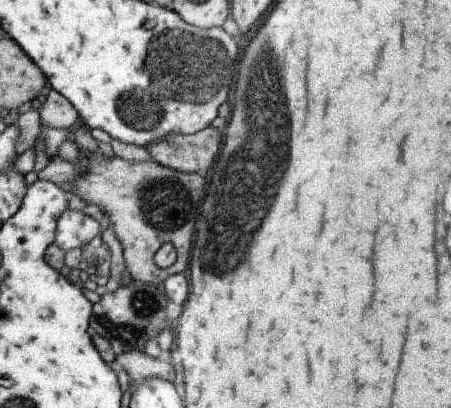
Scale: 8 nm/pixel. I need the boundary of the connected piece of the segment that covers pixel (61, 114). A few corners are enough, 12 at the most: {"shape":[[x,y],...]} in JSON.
{"shape":[[55,90],[44,91],[39,123],[72,129],[78,113]]}

